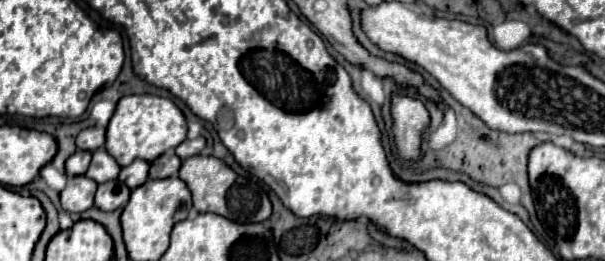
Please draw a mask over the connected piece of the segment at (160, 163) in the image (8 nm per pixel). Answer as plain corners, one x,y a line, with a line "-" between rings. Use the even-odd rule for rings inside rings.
167,151
167,153
163,153
159,159
155,159
155,161
151,163
149,179
173,177
173,175
177,175
179,167
181,167
181,159
179,159
173,151

